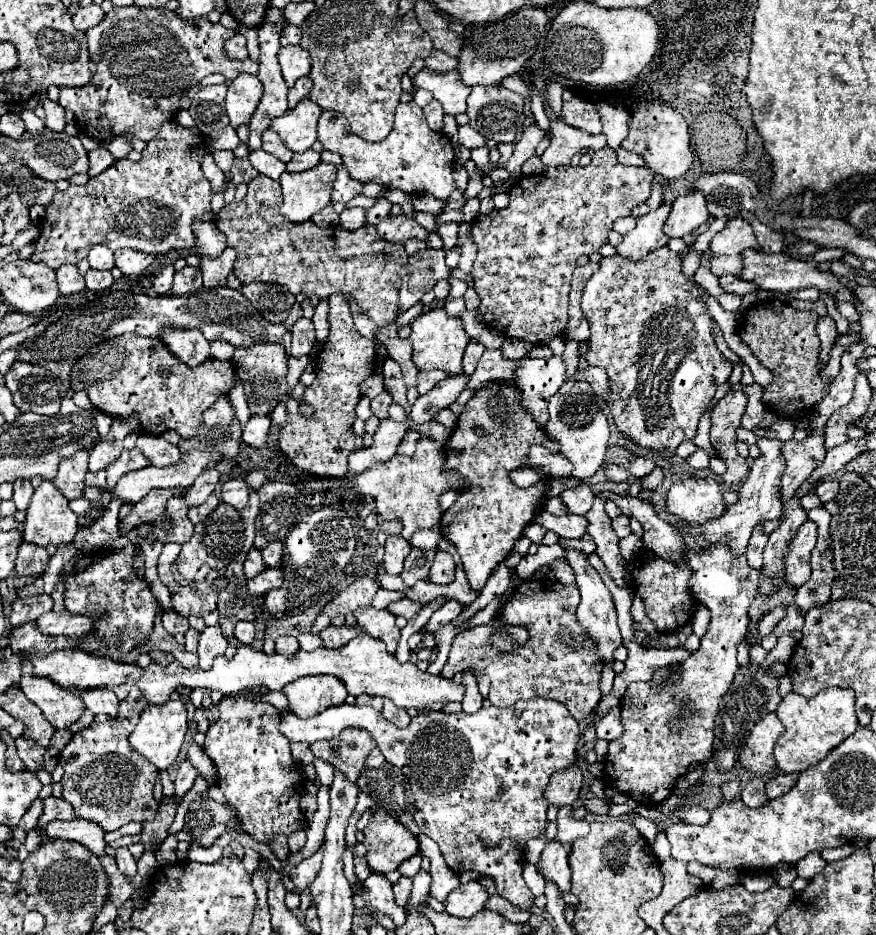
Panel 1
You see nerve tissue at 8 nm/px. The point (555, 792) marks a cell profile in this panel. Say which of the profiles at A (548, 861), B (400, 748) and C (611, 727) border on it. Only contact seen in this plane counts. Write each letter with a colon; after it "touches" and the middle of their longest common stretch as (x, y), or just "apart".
A: apart
B: touches (551, 777)
C: apart

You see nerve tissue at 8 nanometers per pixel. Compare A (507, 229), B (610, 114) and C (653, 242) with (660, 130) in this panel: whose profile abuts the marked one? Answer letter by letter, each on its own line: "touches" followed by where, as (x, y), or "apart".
A: touches (650, 168)
B: touches (628, 129)
C: apart

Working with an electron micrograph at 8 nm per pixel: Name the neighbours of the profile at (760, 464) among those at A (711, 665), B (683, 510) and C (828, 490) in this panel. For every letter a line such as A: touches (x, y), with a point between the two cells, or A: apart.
A: touches (734, 550)
B: touches (716, 517)
C: apart

